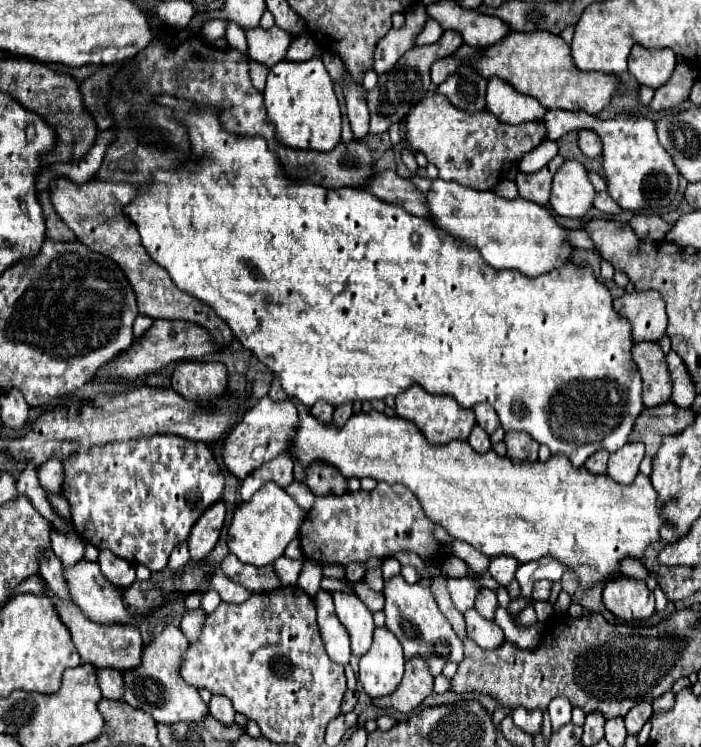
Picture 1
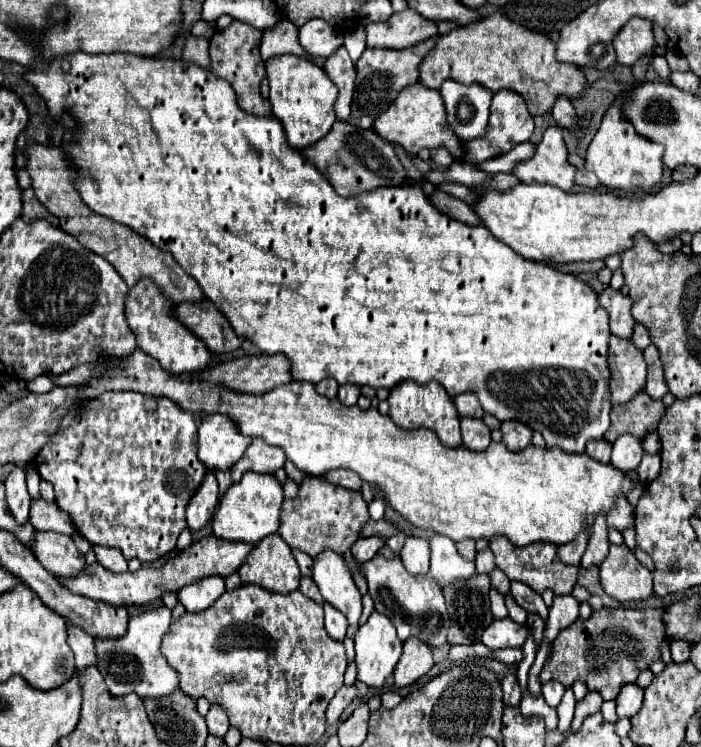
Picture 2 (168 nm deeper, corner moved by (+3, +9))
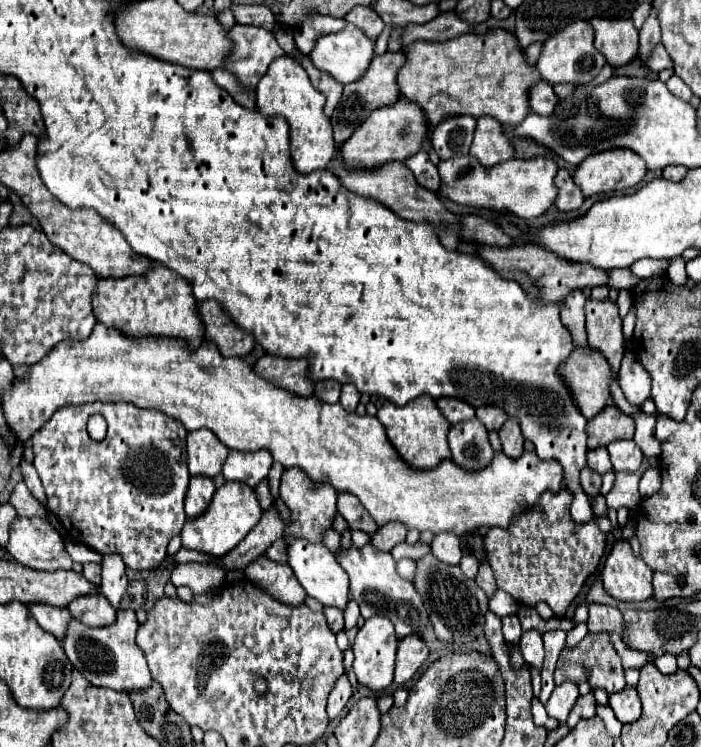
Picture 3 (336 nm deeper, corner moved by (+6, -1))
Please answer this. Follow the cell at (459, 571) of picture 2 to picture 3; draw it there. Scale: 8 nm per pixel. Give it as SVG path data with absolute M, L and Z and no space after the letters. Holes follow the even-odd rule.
M437 534L431 542L431 552L447 562L447 564L459 564L461 560L461 538L455 534Z

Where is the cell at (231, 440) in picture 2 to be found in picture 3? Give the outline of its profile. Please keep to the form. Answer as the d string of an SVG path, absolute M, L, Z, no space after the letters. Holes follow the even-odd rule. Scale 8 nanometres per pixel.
M195 430L189 432L187 436L187 466L191 476L209 476L213 478L215 474L221 472L223 458L227 450L219 448L219 438L211 434L211 430Z

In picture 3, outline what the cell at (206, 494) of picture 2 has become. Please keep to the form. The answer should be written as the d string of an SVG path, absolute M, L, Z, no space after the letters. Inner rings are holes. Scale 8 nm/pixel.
M193 476L189 480L189 490L185 496L185 514L187 518L197 518L205 512L215 494L215 484L209 476Z

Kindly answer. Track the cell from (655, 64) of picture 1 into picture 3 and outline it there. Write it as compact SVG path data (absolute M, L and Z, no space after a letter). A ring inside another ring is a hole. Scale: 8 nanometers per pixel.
M595 16L589 18L589 24L595 30L595 48L605 56L611 66L625 66L637 56L639 32L629 18L607 20Z

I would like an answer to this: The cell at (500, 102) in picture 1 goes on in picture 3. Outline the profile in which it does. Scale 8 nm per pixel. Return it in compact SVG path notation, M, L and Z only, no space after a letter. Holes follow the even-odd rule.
M495 118L477 120L475 138L471 144L471 156L479 158L483 166L495 166L513 158L511 142L501 134L501 124Z

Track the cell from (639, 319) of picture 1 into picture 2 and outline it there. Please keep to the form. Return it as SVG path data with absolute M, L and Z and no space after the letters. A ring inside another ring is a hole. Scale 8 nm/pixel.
M608 286L604 292L600 292L600 304L610 314L612 336L630 338L632 332L634 332L634 326L638 324L632 316L634 300L630 296L624 296L620 290L614 290L614 288Z

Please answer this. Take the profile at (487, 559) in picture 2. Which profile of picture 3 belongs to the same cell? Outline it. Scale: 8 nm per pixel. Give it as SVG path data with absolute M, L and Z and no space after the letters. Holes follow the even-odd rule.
M467 554L467 556L463 556L463 558L461 558L459 568L463 570L463 574L465 574L465 576L475 578L475 576L477 576L477 570L479 570L479 564L475 562L475 558L473 558L471 554Z

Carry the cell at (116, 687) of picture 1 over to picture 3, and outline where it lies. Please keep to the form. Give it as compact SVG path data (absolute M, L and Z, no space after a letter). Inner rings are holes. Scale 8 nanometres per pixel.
M27 604L27 608L29 608L29 614L37 620L37 624L43 630L47 630L55 638L63 640L67 622L71 620L67 608L57 608L57 606L51 606L51 604Z

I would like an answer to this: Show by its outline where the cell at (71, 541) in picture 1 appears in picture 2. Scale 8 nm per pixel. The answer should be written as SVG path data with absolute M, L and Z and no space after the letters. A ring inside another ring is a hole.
M31 470L26 473L27 489L31 498L38 500L40 498L39 482L41 480L37 470Z

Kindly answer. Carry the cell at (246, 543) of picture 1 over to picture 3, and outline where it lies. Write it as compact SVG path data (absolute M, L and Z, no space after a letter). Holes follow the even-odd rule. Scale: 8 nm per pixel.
M225 482L221 488L215 490L211 504L207 510L197 518L187 518L183 530L181 530L181 542L189 550L197 552L211 552L215 556L223 556L231 552L259 522L263 514L263 508L259 506L255 498L255 490L249 486L243 486L243 482Z

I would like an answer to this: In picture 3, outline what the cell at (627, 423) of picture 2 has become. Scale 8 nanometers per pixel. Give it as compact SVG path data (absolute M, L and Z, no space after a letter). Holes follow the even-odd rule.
M609 404L595 418L591 418L587 422L585 432L589 436L587 446L589 446L589 450L593 450L593 448L599 448L599 446L607 446L615 440L633 438L635 420L631 416L623 414L617 406Z

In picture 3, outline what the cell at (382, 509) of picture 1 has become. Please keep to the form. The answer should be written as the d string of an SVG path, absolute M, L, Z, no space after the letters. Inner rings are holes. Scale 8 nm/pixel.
M285 468L281 476L281 500L291 510L291 522L285 526L285 536L303 536L311 542L321 542L321 536L327 528L331 528L331 520L337 514L337 492L327 482L311 480L303 470Z

